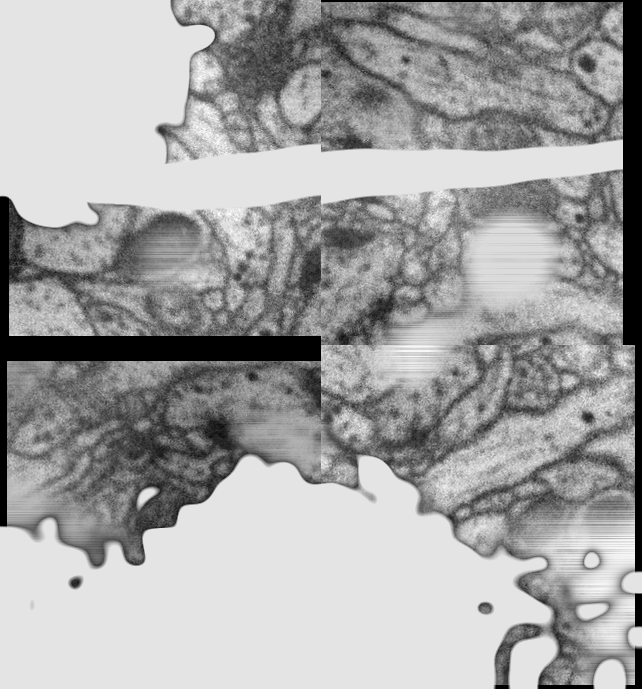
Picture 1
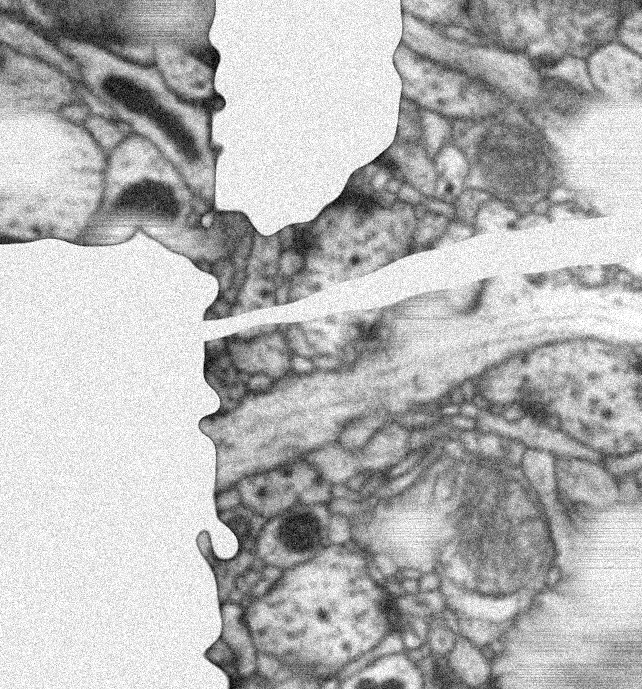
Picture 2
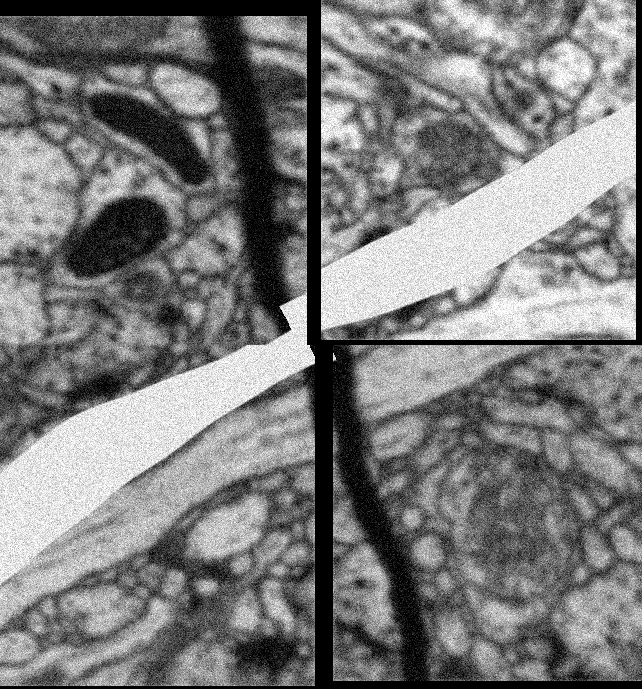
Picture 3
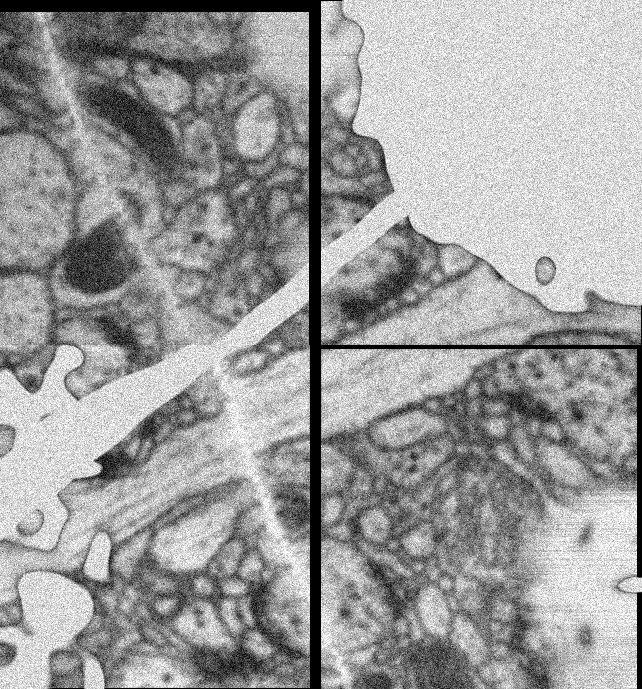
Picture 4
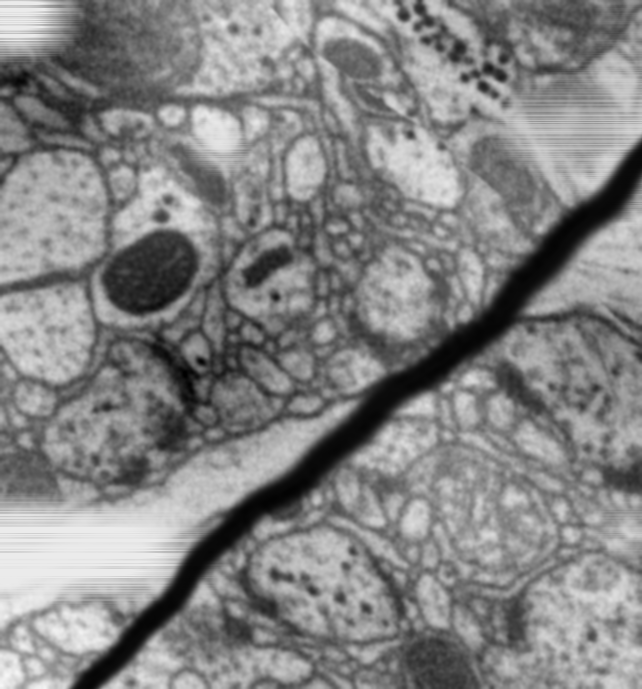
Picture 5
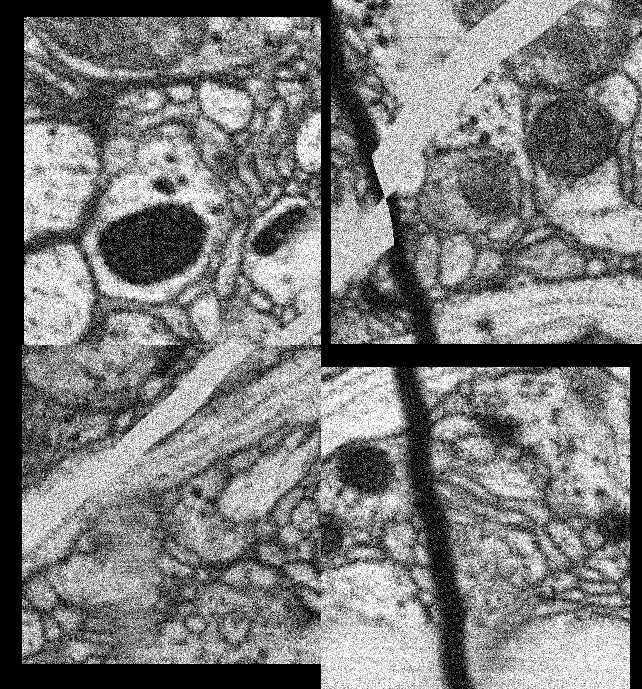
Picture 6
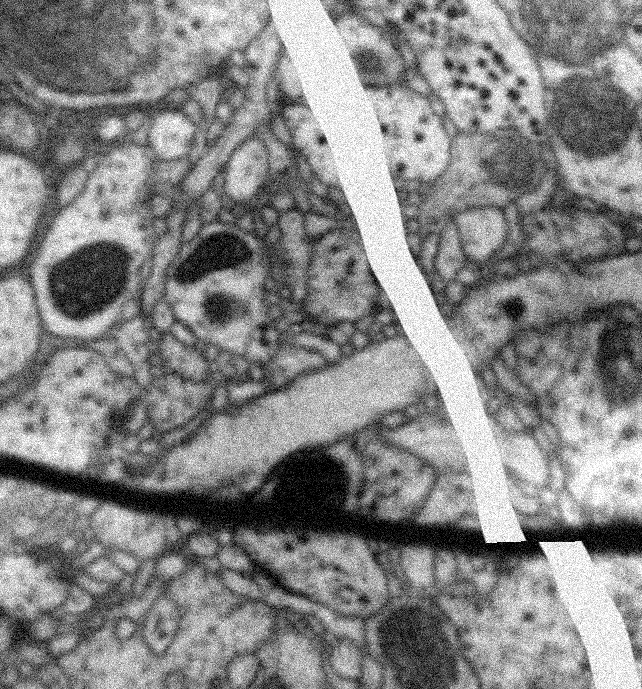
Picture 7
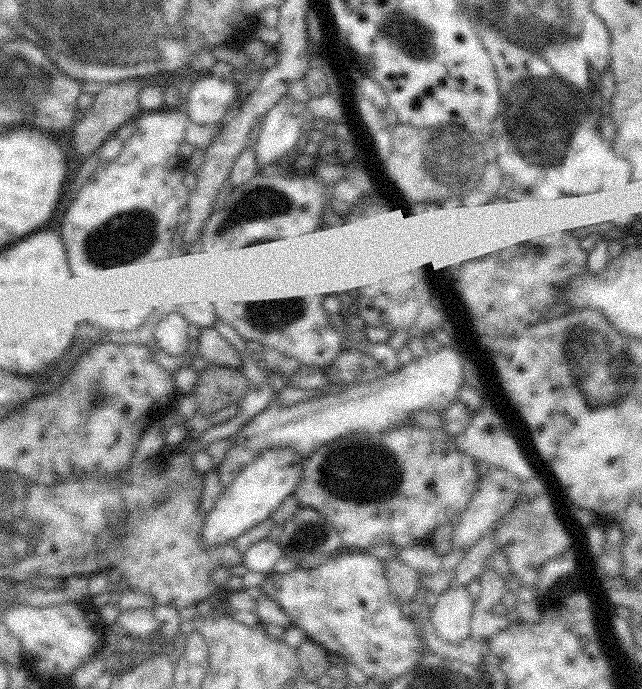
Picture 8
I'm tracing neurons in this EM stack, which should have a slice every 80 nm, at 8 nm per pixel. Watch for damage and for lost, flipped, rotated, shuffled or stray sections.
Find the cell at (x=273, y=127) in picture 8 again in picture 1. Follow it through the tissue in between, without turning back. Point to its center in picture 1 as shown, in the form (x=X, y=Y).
(x=306, y=95)

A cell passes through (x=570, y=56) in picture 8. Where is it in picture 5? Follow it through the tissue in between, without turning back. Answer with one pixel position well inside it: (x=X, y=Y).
(x=616, y=76)

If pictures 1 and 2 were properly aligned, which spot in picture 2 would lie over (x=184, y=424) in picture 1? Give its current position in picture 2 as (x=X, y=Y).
(x=501, y=398)

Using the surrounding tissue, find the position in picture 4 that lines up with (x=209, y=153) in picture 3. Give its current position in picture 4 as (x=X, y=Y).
(x=184, y=146)

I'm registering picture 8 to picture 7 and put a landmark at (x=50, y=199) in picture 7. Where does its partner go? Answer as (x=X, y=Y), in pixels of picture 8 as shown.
(x=84, y=167)

